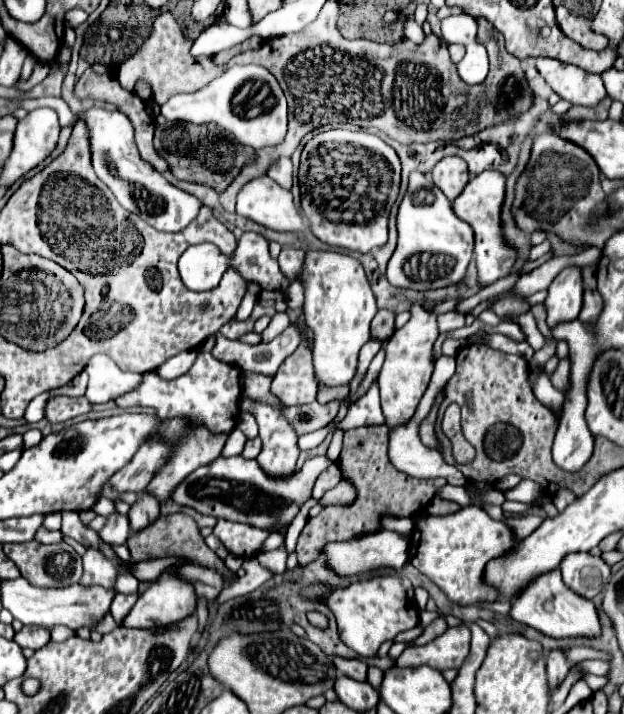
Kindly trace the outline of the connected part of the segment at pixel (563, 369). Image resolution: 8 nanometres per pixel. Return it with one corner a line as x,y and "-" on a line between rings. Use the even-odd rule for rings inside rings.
570,355
564,357
564,359
560,359
556,371
550,375
552,385
554,385
558,391
562,391
562,393
568,393
568,387
570,387
570,363
572,363
572,361
570,361

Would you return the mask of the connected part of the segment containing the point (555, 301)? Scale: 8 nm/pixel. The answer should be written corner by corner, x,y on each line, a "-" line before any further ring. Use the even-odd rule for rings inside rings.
570,265
556,275
548,287
548,297
544,301
548,309
548,327
560,321
576,319
582,307
582,267

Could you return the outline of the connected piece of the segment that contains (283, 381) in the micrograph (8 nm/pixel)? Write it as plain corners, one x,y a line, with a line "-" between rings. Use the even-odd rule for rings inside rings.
300,313
298,321
292,323
292,327
300,333
300,345
280,365
278,373
272,379
270,389
276,397
280,397
284,405
302,405
302,403
312,403
318,391
312,369
310,343
306,339
307,325
304,323
304,313

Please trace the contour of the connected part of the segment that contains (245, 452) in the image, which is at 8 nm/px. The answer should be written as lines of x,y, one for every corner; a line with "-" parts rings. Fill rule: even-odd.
258,437
256,439
248,439
246,445
244,445
244,449
242,449
242,457
256,459
258,453
260,453
260,439

